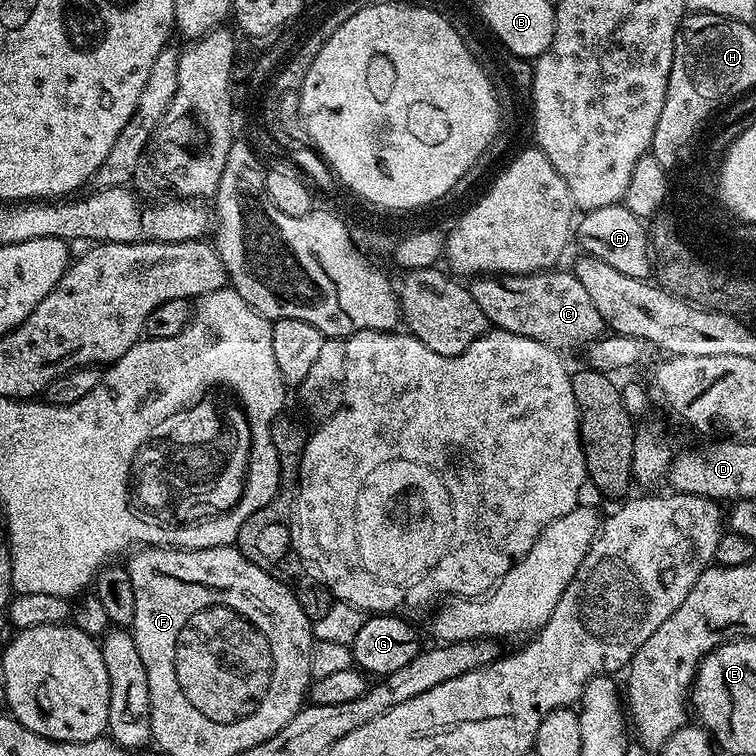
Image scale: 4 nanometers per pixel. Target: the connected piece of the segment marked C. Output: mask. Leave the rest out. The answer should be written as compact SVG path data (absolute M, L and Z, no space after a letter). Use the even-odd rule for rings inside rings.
M560 271L534 272L528 276L477 275L471 281L470 291L492 328L501 328L510 334L522 334L522 338L534 338L534 342L542 342L557 350L576 348L579 344L587 346L605 335L604 319L602 314L598 314L590 293L582 287L582 282L578 282L575 271Z

